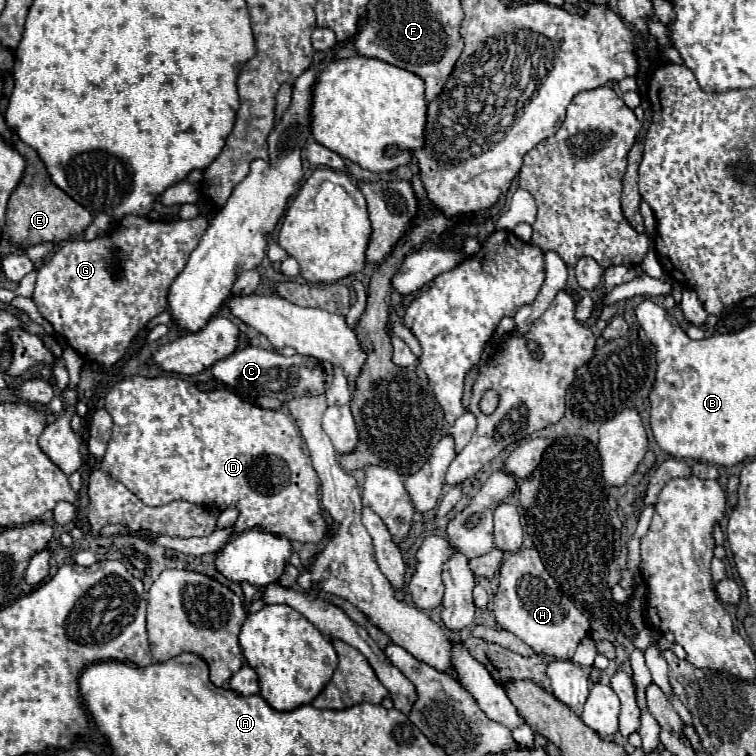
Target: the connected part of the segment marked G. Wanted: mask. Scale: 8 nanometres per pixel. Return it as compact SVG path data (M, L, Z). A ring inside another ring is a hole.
M125 216L113 230L113 236L101 236L93 242L75 240L63 244L37 270L37 284L31 298L43 318L53 324L57 334L61 334L75 352L105 368L111 368L123 358L137 332L167 308L169 284L173 284L177 274L185 268L187 256L199 244L207 226L209 224L203 216L171 222ZM115 258L121 260L121 270L125 270L121 272L121 278L115 278L113 274ZM67 306L79 310L79 326L75 328L67 328Z

